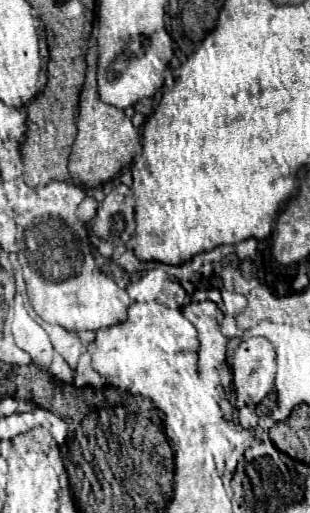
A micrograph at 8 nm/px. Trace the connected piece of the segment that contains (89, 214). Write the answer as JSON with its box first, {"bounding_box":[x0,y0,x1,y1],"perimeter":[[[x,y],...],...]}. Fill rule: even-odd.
{"bounding_box":[78,197,98,223],"perimeter":[[[84,197],[84,201],[80,203],[78,207],[78,219],[82,223],[88,223],[88,221],[94,221],[96,219],[96,211],[98,211],[98,203],[94,197]]]}

